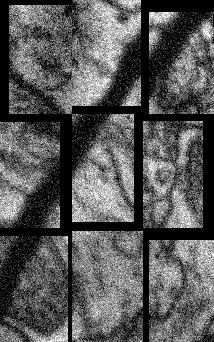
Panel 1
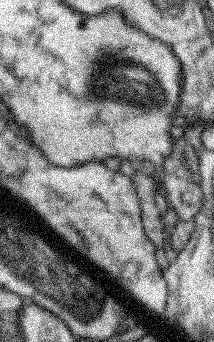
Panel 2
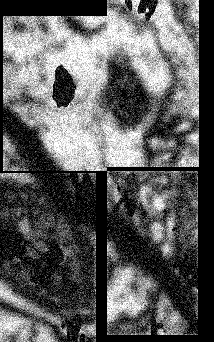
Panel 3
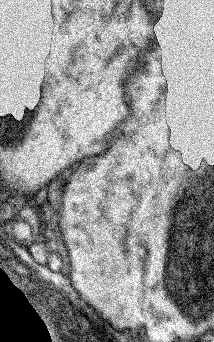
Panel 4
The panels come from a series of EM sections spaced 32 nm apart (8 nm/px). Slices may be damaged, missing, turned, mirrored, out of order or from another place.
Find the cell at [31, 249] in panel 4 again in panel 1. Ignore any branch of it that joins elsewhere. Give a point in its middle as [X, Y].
[160, 209]

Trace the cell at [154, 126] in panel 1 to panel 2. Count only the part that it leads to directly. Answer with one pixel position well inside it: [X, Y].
[183, 164]

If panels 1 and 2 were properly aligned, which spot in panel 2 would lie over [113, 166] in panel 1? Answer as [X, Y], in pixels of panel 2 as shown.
[137, 206]

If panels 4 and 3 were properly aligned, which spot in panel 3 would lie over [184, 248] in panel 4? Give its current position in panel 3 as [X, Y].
[71, 258]

